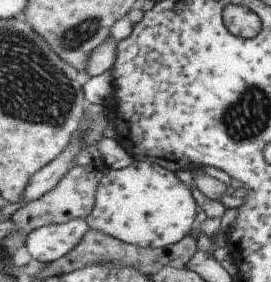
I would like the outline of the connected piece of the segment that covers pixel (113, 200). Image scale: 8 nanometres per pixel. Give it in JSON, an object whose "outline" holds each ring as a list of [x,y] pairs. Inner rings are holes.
{"outline":[[[134,160],[125,168],[110,170],[98,185],[97,201],[87,222],[91,229],[98,229],[129,244],[142,248],[161,248],[182,241],[196,225],[199,208],[192,189],[167,167],[154,162]]]}

